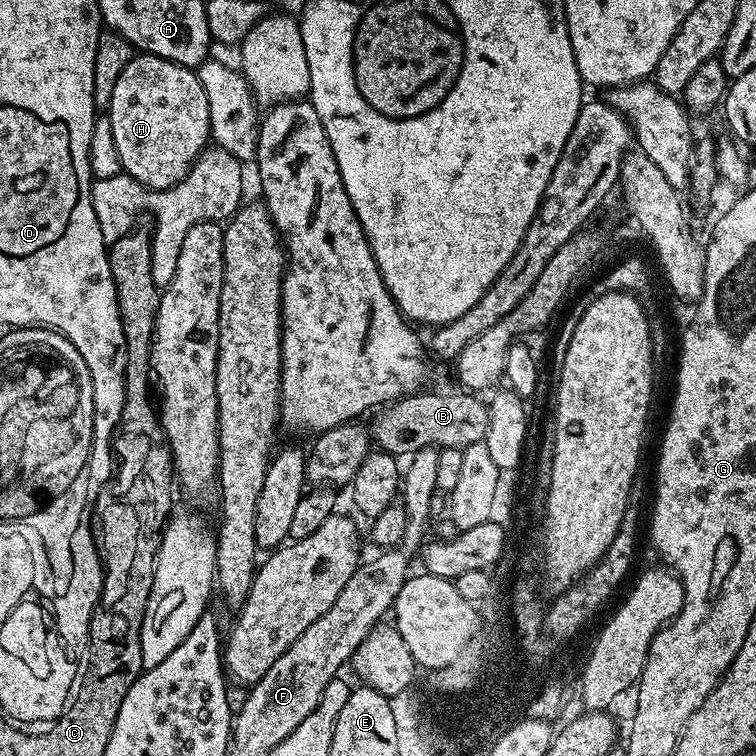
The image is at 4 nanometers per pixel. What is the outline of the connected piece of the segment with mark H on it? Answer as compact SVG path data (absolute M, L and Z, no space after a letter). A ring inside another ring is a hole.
M136 54L118 77L114 94L106 109L110 130L114 130L114 146L118 146L118 162L123 175L142 182L142 186L161 192L188 177L192 163L205 151L211 133L210 110L206 90L191 68L170 62L161 56Z

